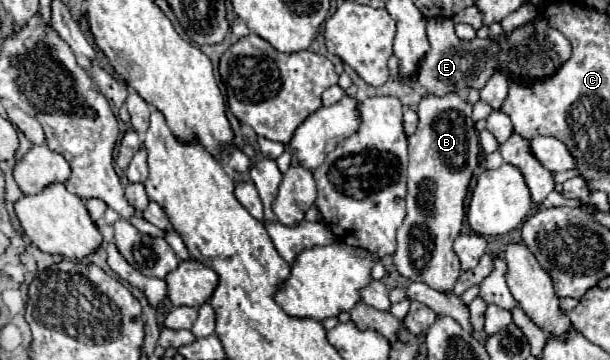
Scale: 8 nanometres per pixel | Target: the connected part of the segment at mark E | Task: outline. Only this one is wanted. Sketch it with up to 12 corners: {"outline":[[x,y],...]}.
{"outline":[[431,18],[431,50],[409,86],[431,96],[483,90],[493,74],[545,80],[571,42],[545,18],[499,40],[459,40]]}

